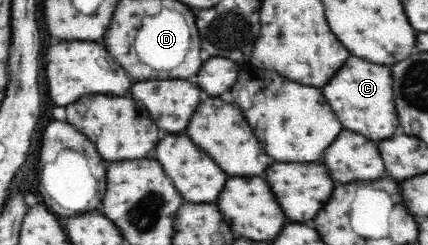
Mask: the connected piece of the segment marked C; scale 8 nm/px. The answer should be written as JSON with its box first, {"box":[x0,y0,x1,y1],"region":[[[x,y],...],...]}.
{"box":[322,56,398,140],"region":[[[350,56],[350,60],[346,60],[346,68],[342,68],[342,72],[336,72],[334,80],[330,80],[330,84],[322,88],[322,92],[344,128],[360,132],[372,140],[386,140],[396,134],[398,118],[392,94],[392,70],[388,66]]]}

